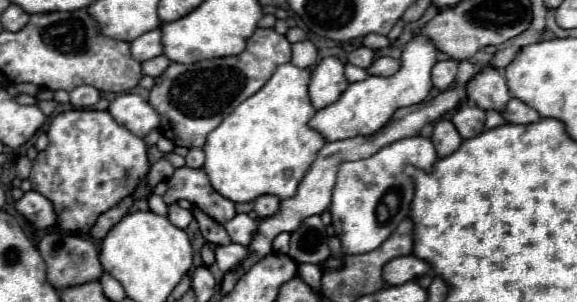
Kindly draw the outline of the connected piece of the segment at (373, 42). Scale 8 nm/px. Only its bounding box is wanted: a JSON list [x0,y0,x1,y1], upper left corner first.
[362,33,390,49]

